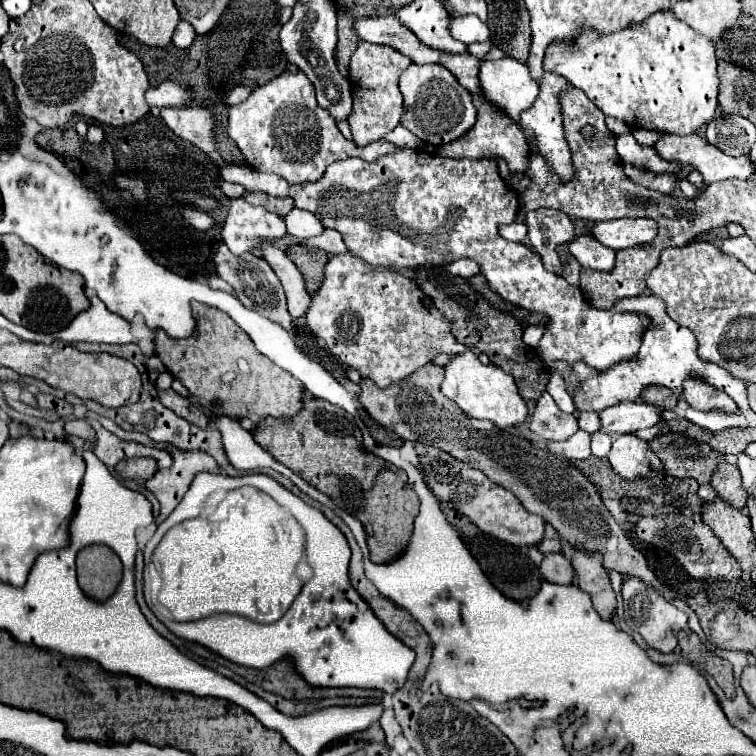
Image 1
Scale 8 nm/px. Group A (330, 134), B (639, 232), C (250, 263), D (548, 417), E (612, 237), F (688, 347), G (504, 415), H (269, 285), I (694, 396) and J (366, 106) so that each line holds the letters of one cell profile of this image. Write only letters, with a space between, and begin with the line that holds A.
A
B E
C H
D
F
G
I
J

